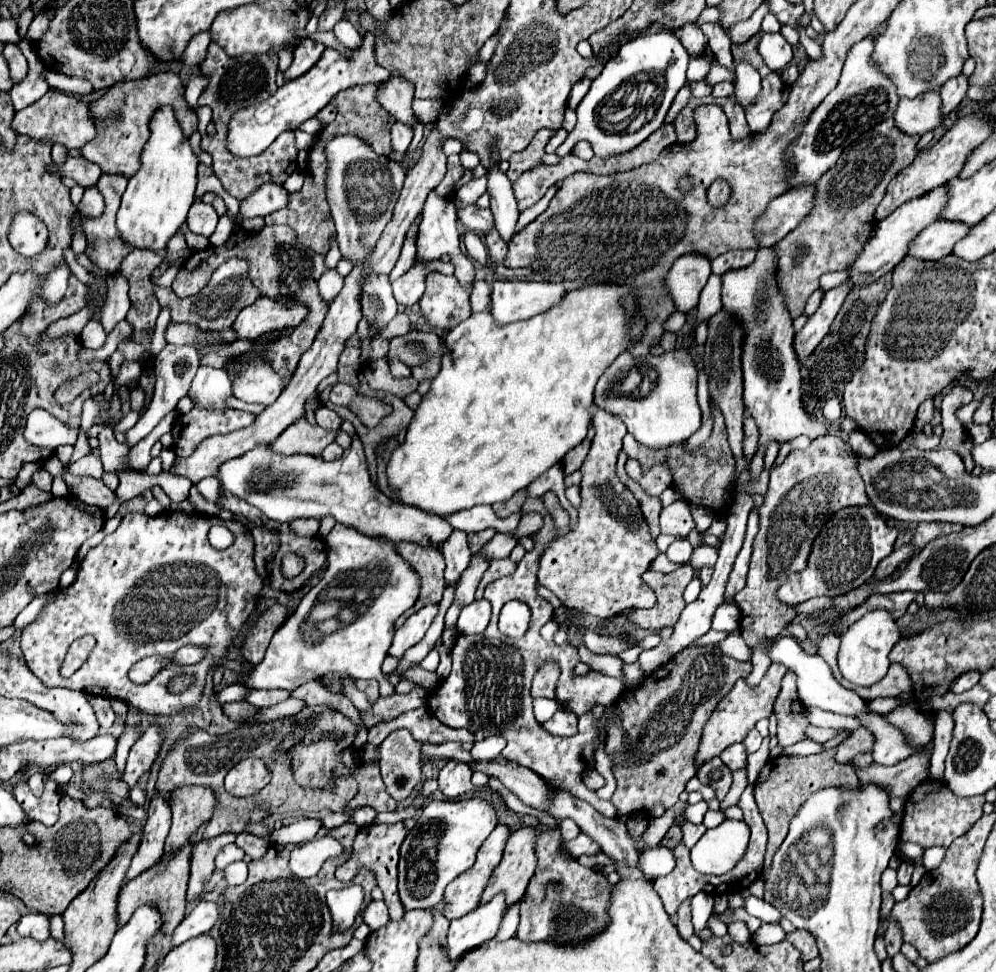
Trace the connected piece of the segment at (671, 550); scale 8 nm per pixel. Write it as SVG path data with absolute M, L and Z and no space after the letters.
M676 539L666 551L666 555L672 563L688 563L690 553L692 553L692 545L688 543L688 539Z

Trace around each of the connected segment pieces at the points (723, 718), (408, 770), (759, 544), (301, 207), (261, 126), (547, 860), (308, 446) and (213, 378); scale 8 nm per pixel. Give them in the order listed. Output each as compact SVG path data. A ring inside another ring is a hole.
M770 669L764 677L762 683L756 687L750 687L746 683L746 679L738 679L736 685L732 687L732 691L718 703L718 709L714 709L710 721L704 725L704 733L702 733L702 745L698 749L698 765L702 765L704 761L708 761L708 757L716 757L720 755L728 745L732 743L740 743L744 741L746 733L764 717L772 715L772 707L774 701L780 693L782 687L782 677L786 675L786 671L778 671L778 669Z
M396 729L392 731L380 745L380 771L382 771L382 781L386 785L386 791L396 799L396 801L406 801L414 789L422 787L422 761L420 761L420 749L422 745L414 741L410 731L406 729Z
M824 435L816 437L808 449L794 449L788 453L782 465L774 467L770 473L770 485L768 493L764 497L764 503L760 507L760 531L754 539L754 551L750 559L750 571L746 587L736 593L736 605L744 617L744 625L740 625L740 631L744 631L744 641L748 647L758 641L756 637L778 637L786 623L790 623L796 617L796 605L786 605L778 599L778 587L788 579L792 573L800 573L808 565L808 557L812 551L812 543L820 535L822 527L844 507L862 507L870 505L870 499L866 497L866 485L858 473L858 457L850 451L850 445L844 447L844 439L838 435Z
M314 145L310 149L310 165L308 165L308 171L306 171L304 187L298 193L290 195L290 205L286 209L280 209L278 213L270 213L270 215L264 217L266 225L272 225L272 223L290 225L298 233L298 239L306 247L316 249L318 253L328 251L328 237L334 235L334 227L330 227L328 223L322 223L322 221L326 221L330 217L330 207L328 207L325 193L322 193L322 191L326 191L326 169L327 159L324 151L322 151L322 145Z
M364 33L362 43L358 49L350 49L350 55L342 55L340 51L328 47L320 61L306 71L302 77L290 79L286 81L274 95L270 95L268 99L250 105L242 111L238 111L232 121L230 121L230 131L228 131L228 149L238 155L238 157L252 157L262 153L270 143L274 143L274 139L284 133L284 131L294 131L298 129L300 123L304 123L306 119L314 117L322 107L326 107L330 103L330 99L340 93L342 89L354 87L354 85L362 85L362 83L378 83L390 77L390 71L382 69L376 63L376 55L374 55L374 35L372 33Z
M538 823L538 867L530 885L526 889L526 899L520 907L518 939L522 941L566 941L566 937L590 937L606 923L606 905L610 901L612 885L608 879L588 867L582 867L576 859L564 859L558 853L560 831ZM560 881L564 885L562 893L554 893L548 883Z
M306 419L292 423L286 427L274 443L270 443L270 451L282 453L282 455L294 455L294 453L306 453L318 457L326 445L334 441L336 433L330 433L322 427L312 427Z
M198 367L198 373L190 385L190 399L194 405L208 411L226 411L226 401L232 397L232 383L226 377L226 369Z

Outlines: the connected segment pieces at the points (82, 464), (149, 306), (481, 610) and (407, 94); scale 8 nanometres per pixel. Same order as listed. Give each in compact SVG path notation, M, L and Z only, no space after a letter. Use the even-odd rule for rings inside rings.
M92 453L92 455L88 455L88 457L82 457L82 459L78 459L78 461L74 461L74 463L70 463L68 465L68 471L72 473L72 475L90 475L90 477L102 477L102 473L104 473L104 469L102 469L102 461L100 461L100 457L96 455L96 453Z
M132 249L120 263L120 273L128 279L128 285L130 285L130 301L132 301L132 307L128 311L128 321L134 325L134 334L132 341L142 344L145 347L145 351L139 359L139 363L142 365L148 362L145 366L146 369L152 369L154 367L154 356L151 354L150 345L151 339L154 335L156 327L156 319L158 319L158 313L160 313L160 305L158 305L158 299L154 295L154 285L150 281L150 275L152 271L156 269L156 265L162 261L162 255L160 253L142 253L142 249Z
M486 599L466 605L458 617L456 629L462 635L480 635L486 631L490 621L490 603Z
M390 77L386 81L386 87L382 89L378 101L384 109L388 109L388 113L396 121L414 129L416 119L412 113L412 99L414 99L412 93L414 93L414 85L410 85L408 81L402 81L398 77Z

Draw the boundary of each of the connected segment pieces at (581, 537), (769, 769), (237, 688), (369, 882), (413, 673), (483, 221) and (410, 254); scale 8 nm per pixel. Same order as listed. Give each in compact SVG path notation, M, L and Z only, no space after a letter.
M604 409L596 411L592 423L596 435L580 469L582 507L578 509L578 527L550 543L550 549L546 549L540 561L538 581L560 597L564 605L606 619L628 607L654 605L650 603L652 599L648 597L648 585L642 581L642 575L658 555L658 549L650 539L646 521L642 521L638 501L614 471L626 425L620 417Z
M836 747L826 749L822 753L816 755L808 755L808 757L788 757L788 755L780 755L776 759L770 759L758 779L756 779L756 787L754 787L754 797L756 797L756 805L760 809L760 815L768 827L768 849L766 849L766 861L764 861L764 871L768 873L772 867L772 857L778 851L778 847L782 845L782 841L788 835L788 827L790 827L790 819L798 813L798 809L804 805L804 801L820 789L826 787L836 787L836 789L850 789L850 791L858 791L860 789L860 781L856 777L856 771L852 765L840 765L834 759L836 755Z
M234 683L234 685L224 687L224 689L216 695L216 699L218 699L218 703L228 703L228 701L244 701L250 693L252 693L252 689L250 689L250 687L242 685L242 683Z
M360 869L360 871L358 871L358 875L356 875L356 879L360 879L360 881L362 881L362 887L364 887L364 909L370 904L370 901L372 901L372 895L370 895L370 893L372 893L372 889L376 887L376 875L374 875L372 871L368 871L368 869Z
M418 666L406 671L404 675L407 678L412 679L415 683L422 685L428 691L435 689L439 682L435 672L425 671Z
M464 205L464 207L456 207L456 215L458 215L458 223L466 231L476 231L482 235L492 229L490 209L480 209L476 205Z
M420 214L412 223L408 232L406 234L406 239L404 240L400 256L389 274L389 280L391 282L400 278L404 273L406 273L416 260L416 238L418 236L418 228L422 221L422 214Z

